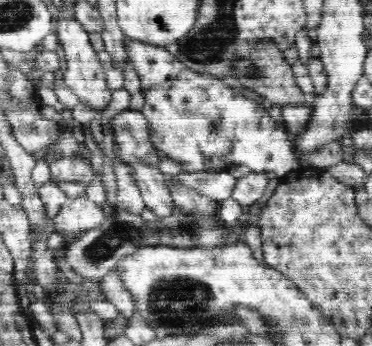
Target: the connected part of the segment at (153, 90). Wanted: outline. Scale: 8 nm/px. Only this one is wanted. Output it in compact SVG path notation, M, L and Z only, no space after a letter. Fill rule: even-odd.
M125 39L126 57L133 66L141 81L141 94L145 103L143 116L148 120L148 127L154 135L152 143L156 150L173 159L183 173L195 172L274 172L279 178L294 171L300 164L295 159L295 148L290 133L281 121L275 121L269 116L267 105L245 98L235 90L232 82L217 79L202 73L195 74L176 57L173 57L165 47L155 47L137 40Z

